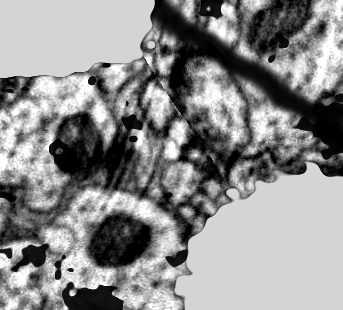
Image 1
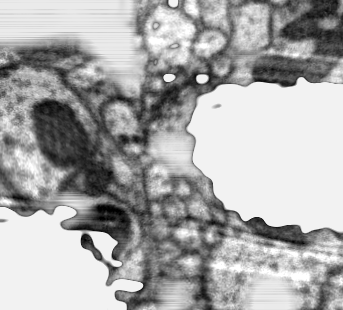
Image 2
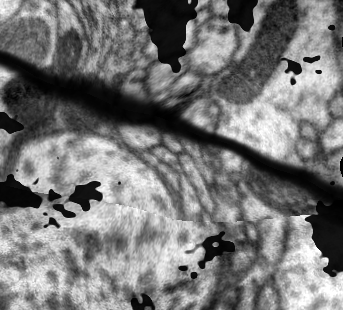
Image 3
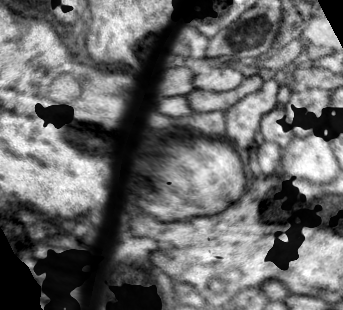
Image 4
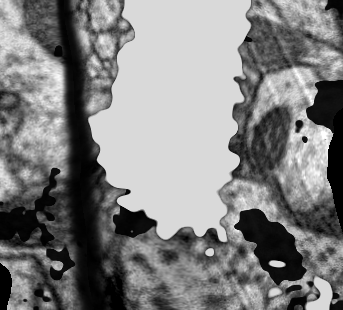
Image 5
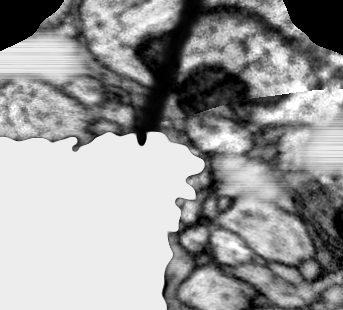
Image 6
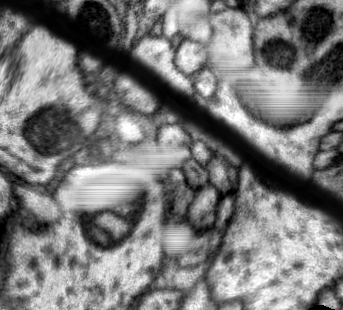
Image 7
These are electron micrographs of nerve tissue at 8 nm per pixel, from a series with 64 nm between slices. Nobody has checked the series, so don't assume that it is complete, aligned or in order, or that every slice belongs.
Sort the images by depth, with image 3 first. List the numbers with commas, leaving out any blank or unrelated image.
3, 5, 4, 1, 7, 2, 6

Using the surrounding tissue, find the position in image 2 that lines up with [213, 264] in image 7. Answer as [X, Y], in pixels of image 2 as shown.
[211, 279]

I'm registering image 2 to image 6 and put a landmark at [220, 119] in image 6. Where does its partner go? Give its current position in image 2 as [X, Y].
[114, 143]

